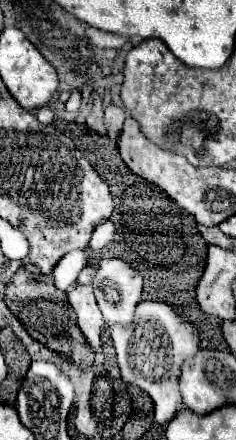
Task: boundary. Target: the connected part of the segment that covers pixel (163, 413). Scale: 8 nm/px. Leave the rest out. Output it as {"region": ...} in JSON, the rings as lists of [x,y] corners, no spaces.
{"region":[[[144,300],[136,308],[136,318],[128,328],[112,326],[112,342],[118,356],[118,366],[122,372],[122,380],[128,384],[136,384],[146,390],[154,402],[154,418],[158,424],[166,424],[174,418],[174,414],[184,408],[182,396],[178,390],[178,374],[180,364],[186,356],[192,356],[198,350],[198,332],[196,328],[180,318],[176,310],[172,310],[164,302]]]}

